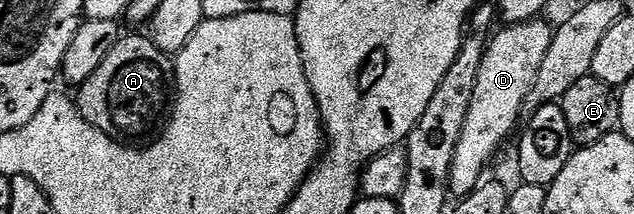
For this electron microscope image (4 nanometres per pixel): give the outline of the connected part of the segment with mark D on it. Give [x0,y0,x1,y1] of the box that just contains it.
[448,18,554,198]

